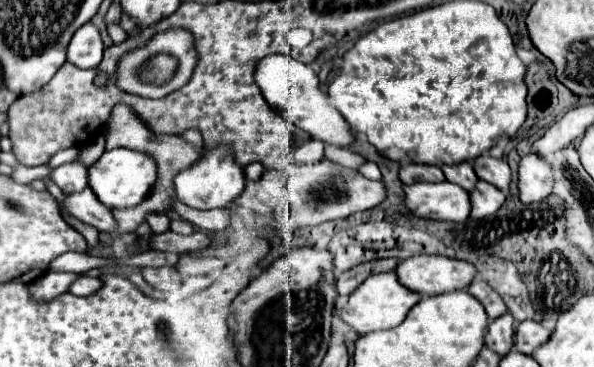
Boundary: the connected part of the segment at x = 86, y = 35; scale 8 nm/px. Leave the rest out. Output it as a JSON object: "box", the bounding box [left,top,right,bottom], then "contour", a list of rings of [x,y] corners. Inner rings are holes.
{"box":[68,23,104,69],"contour":[[[86,23],[78,29],[68,45],[68,61],[80,69],[96,69],[102,61],[104,43],[98,29],[92,23]]]}

